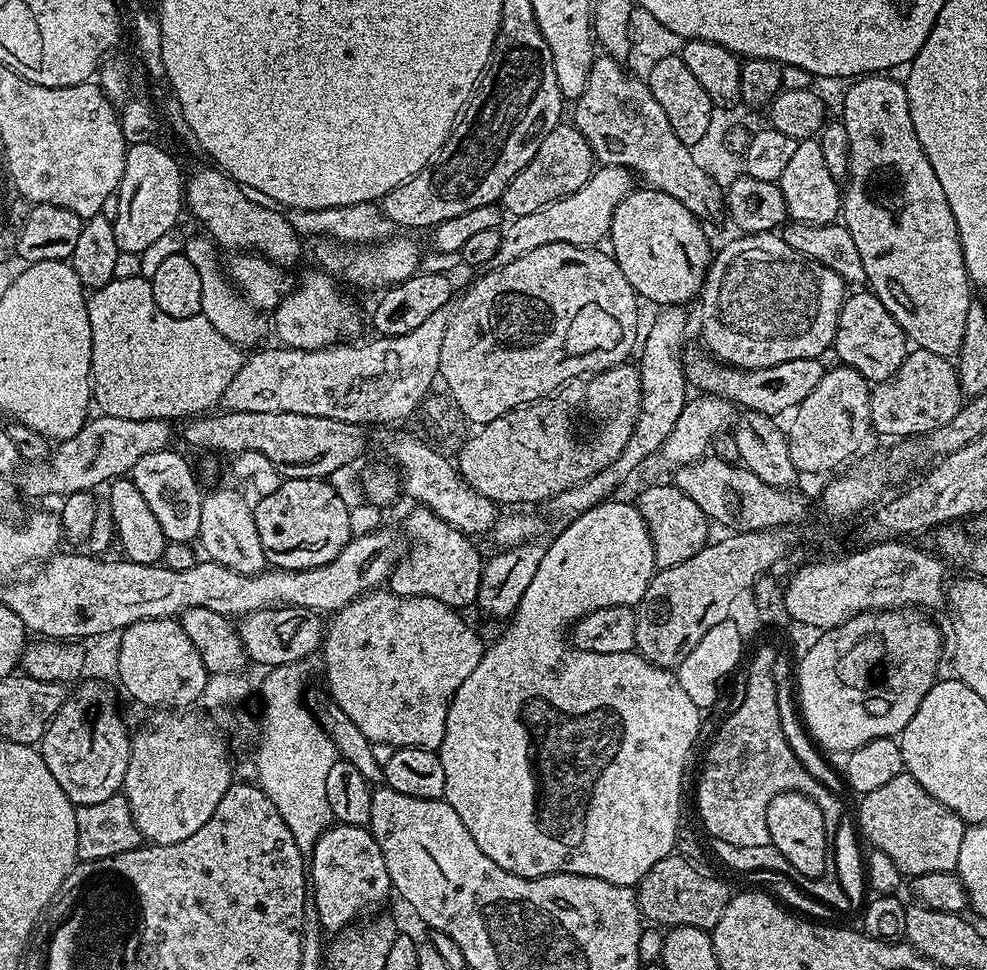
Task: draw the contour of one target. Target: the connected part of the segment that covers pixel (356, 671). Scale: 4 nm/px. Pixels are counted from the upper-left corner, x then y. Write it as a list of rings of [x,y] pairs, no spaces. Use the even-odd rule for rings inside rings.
[[[373,590],[363,596],[359,596],[354,602],[350,602],[346,607],[340,609],[331,617],[326,628],[326,635],[322,645],[322,657],[324,656],[324,672],[328,675],[327,691],[330,693],[338,706],[342,708],[354,722],[362,734],[376,746],[381,744],[392,744],[396,748],[431,748],[439,749],[444,731],[446,730],[446,714],[458,686],[470,678],[474,666],[478,666],[481,656],[484,655],[485,645],[480,644],[476,637],[476,632],[463,620],[461,613],[457,609],[448,607],[440,600],[435,600],[433,596],[398,596],[391,590]]]

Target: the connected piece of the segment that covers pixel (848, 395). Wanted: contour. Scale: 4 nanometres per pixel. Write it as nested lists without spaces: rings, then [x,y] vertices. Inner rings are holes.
[[[847,366],[829,367],[814,390],[795,409],[788,454],[797,473],[828,472],[848,460],[864,444],[872,426],[869,381]]]

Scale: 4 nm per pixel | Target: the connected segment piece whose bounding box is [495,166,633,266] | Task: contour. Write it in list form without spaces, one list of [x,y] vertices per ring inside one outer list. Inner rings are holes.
[[[600,166],[578,191],[544,205],[537,212],[515,217],[511,221],[512,225],[503,229],[495,263],[500,266],[513,264],[528,252],[538,250],[547,244],[599,245],[599,240],[603,236],[605,239],[606,233],[612,227],[612,215],[616,208],[633,187],[631,179],[633,180],[633,177],[626,168]]]

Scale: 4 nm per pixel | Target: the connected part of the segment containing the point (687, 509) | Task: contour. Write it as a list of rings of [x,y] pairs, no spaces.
[[[671,483],[668,484],[656,484],[653,488],[646,489],[640,500],[638,499],[640,514],[648,526],[652,547],[656,549],[656,563],[660,568],[686,562],[686,558],[704,547],[709,539],[709,517],[705,516],[703,510],[689,496]]]

